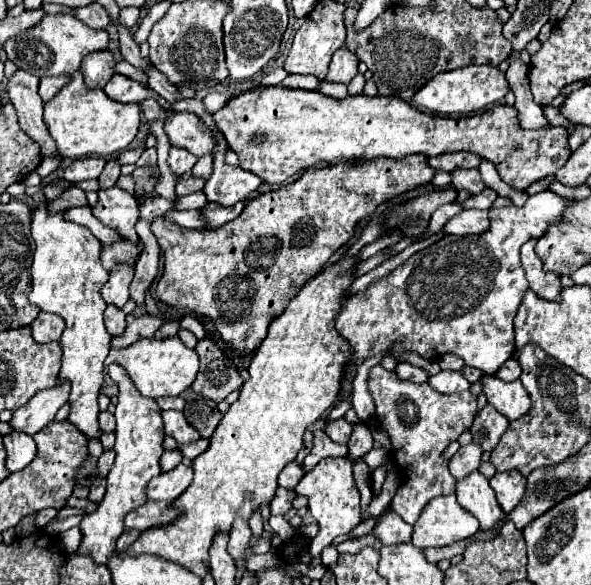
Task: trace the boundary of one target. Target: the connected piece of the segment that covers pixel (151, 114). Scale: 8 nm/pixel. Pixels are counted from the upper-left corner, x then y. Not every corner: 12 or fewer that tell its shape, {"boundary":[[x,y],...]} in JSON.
{"boundary":[[153,98],[141,102],[143,114],[149,122],[169,118],[171,112],[163,110]]}

